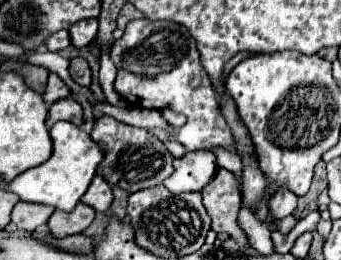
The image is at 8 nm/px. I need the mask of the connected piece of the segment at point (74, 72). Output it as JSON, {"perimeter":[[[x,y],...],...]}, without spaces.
{"perimeter":[[[83,57],[71,59],[69,71],[71,71],[71,77],[73,77],[79,85],[85,85],[85,87],[91,85],[91,67],[89,67],[89,63],[87,63]]]}

